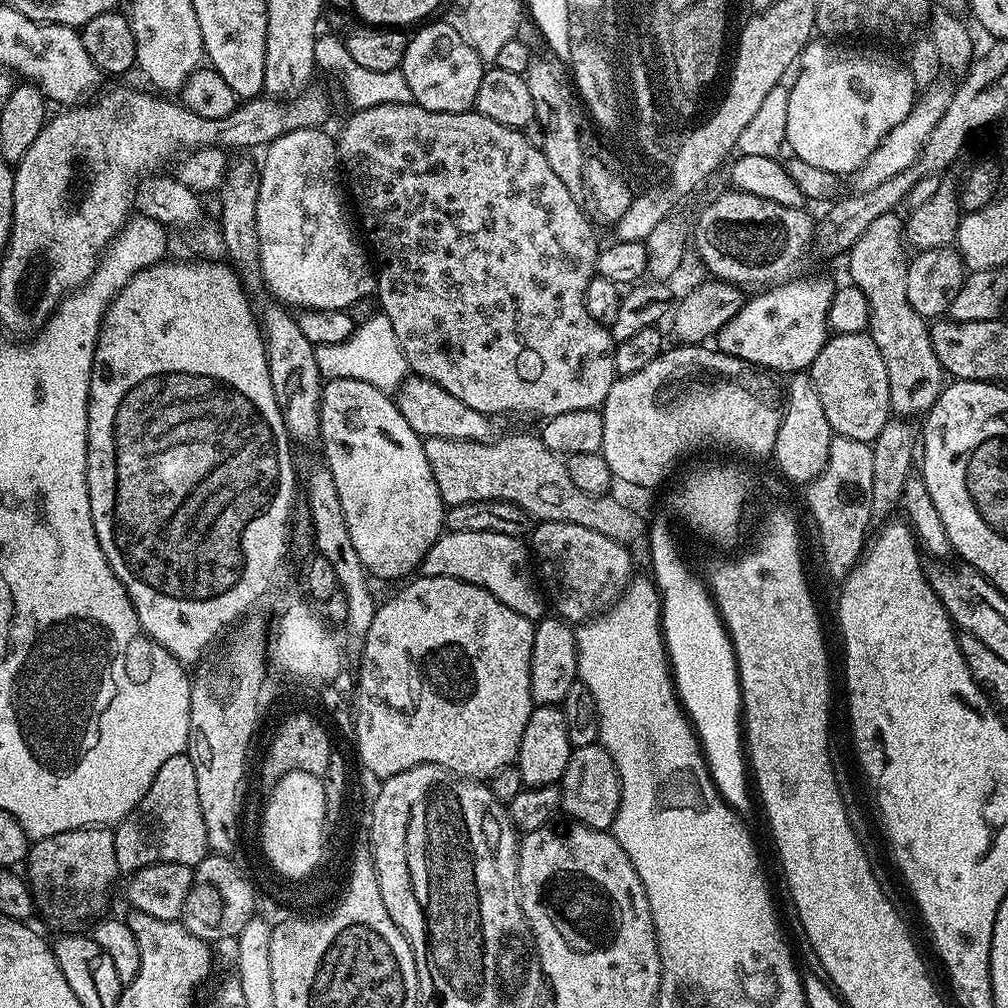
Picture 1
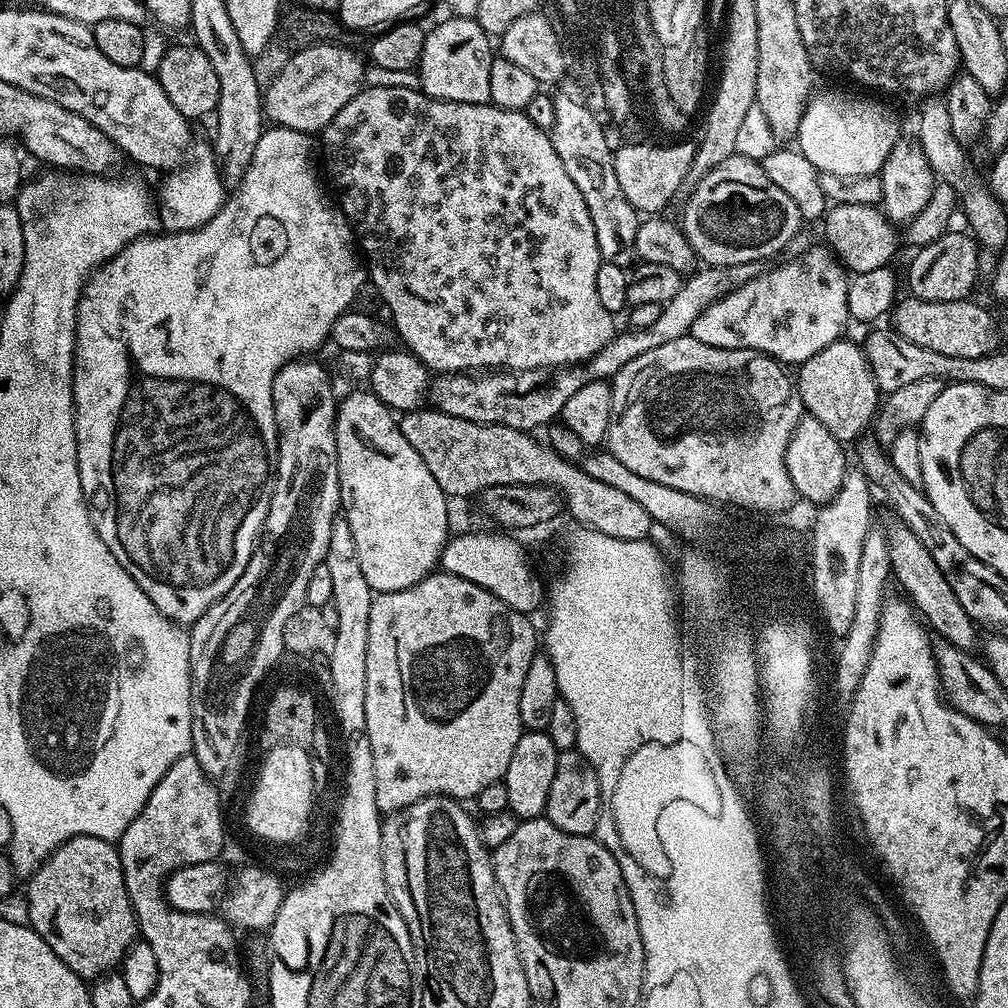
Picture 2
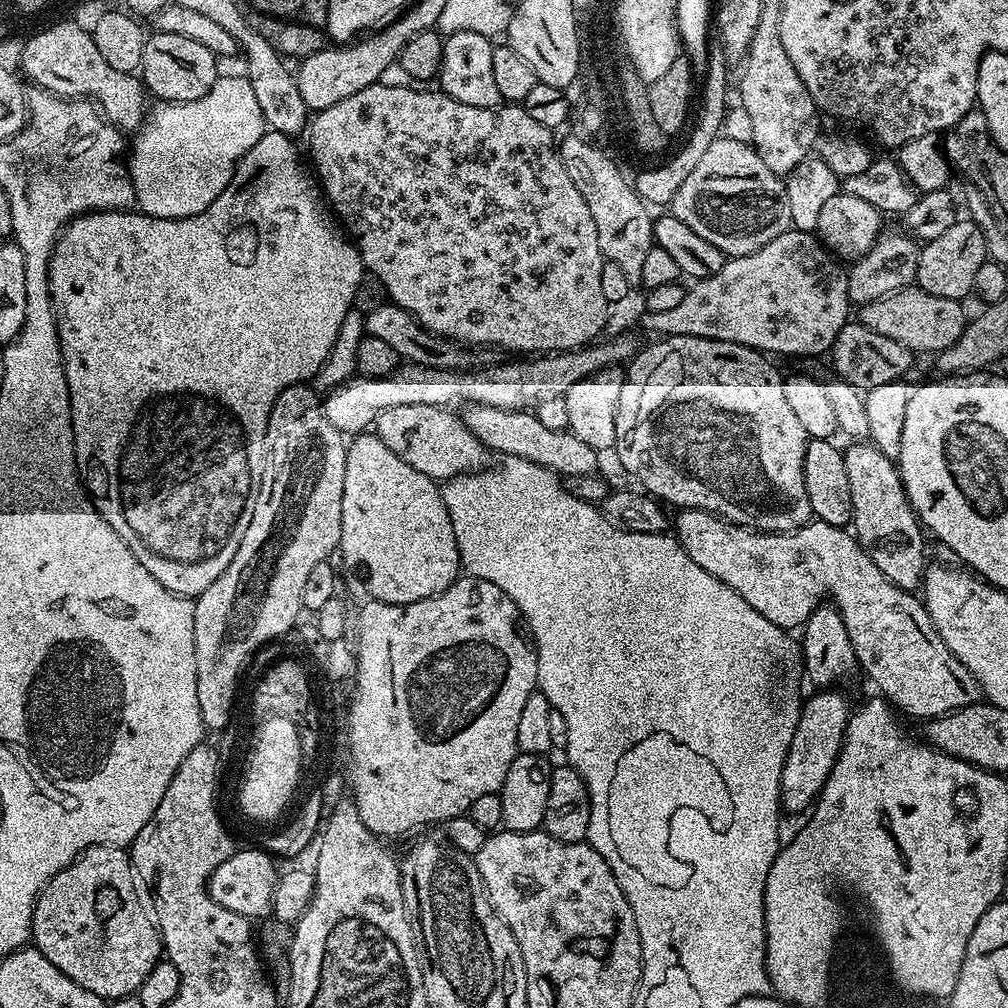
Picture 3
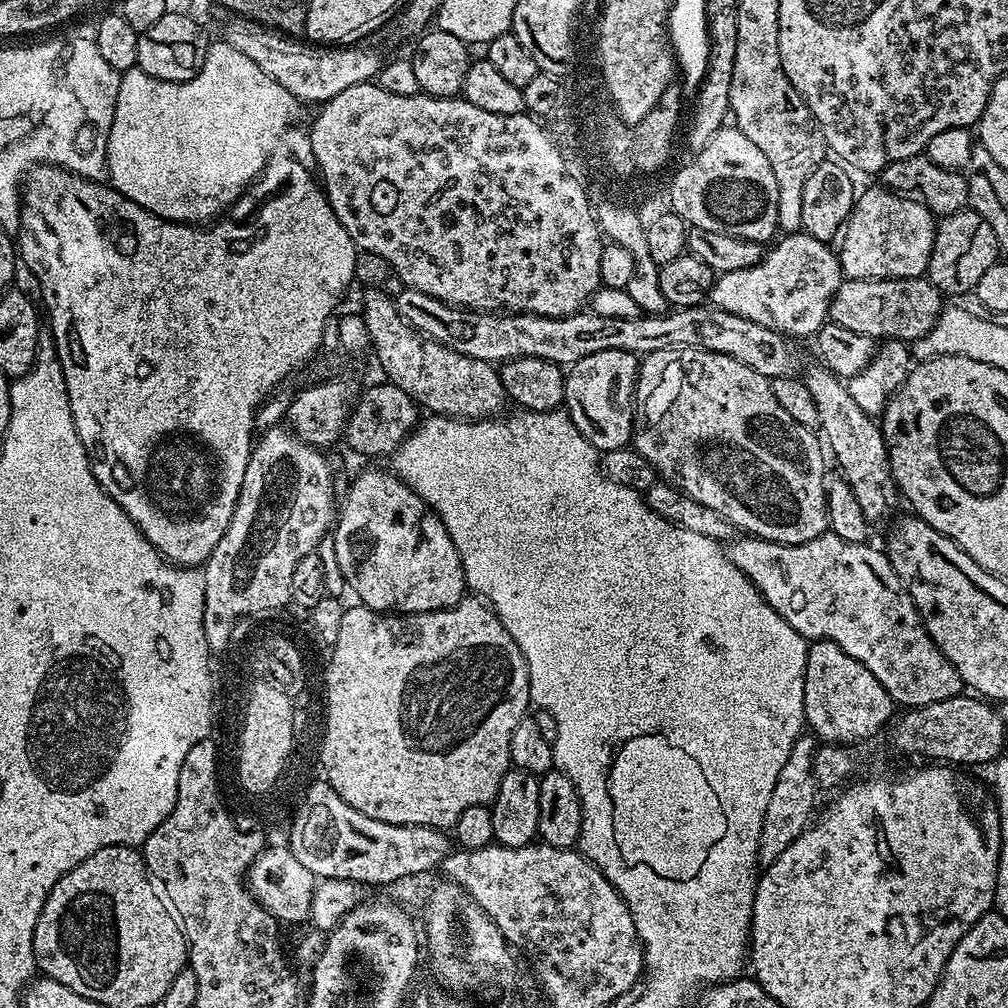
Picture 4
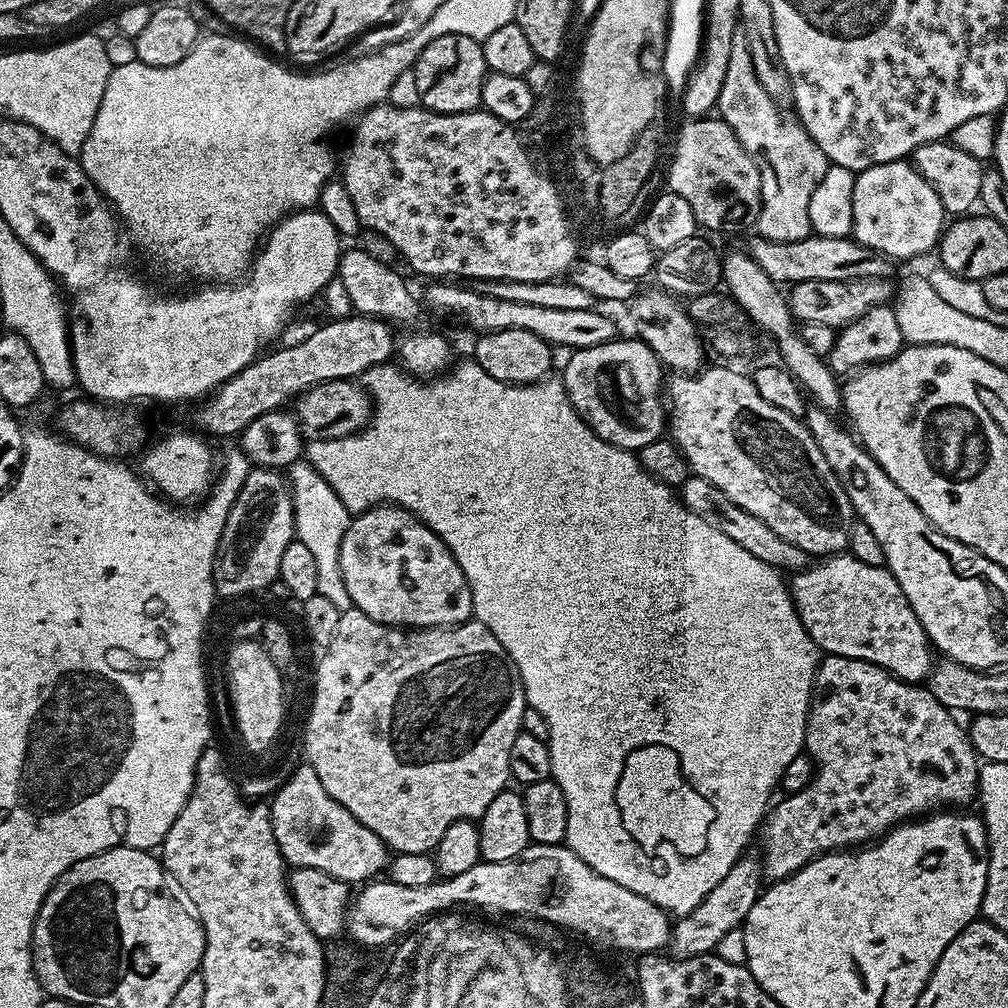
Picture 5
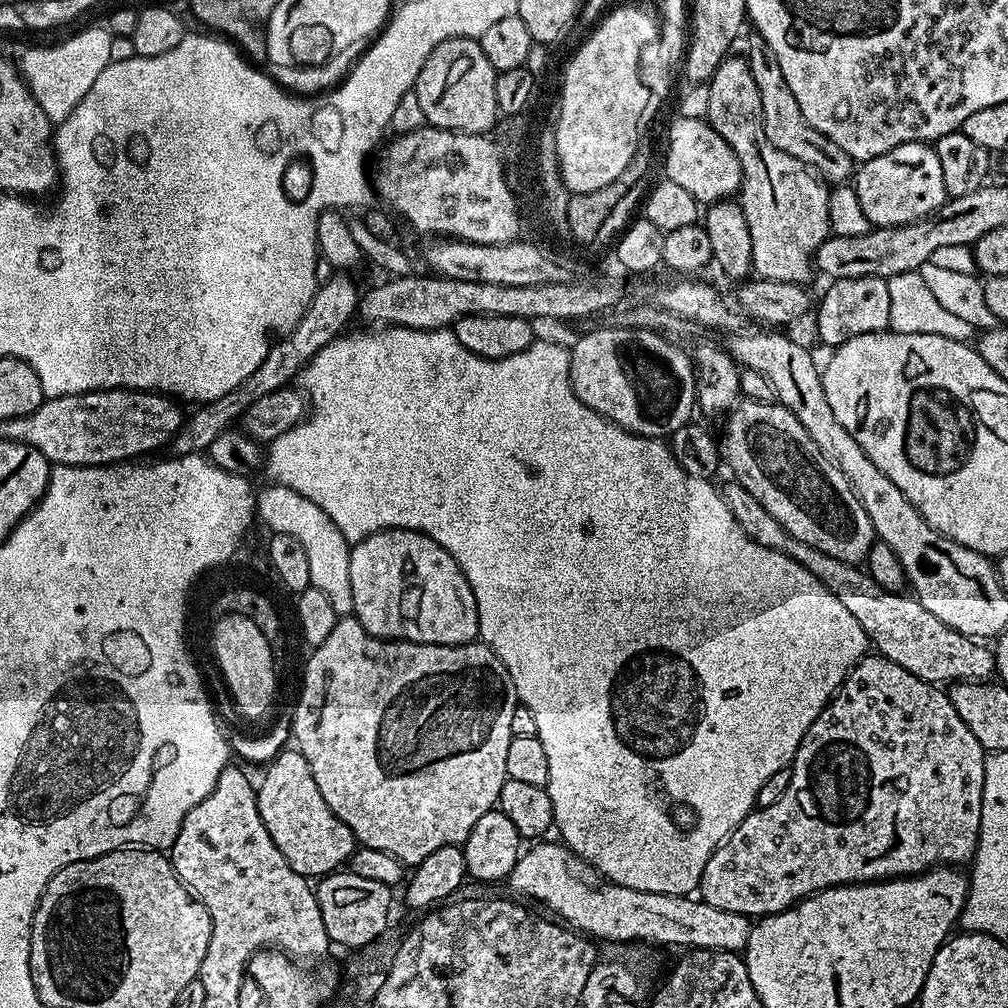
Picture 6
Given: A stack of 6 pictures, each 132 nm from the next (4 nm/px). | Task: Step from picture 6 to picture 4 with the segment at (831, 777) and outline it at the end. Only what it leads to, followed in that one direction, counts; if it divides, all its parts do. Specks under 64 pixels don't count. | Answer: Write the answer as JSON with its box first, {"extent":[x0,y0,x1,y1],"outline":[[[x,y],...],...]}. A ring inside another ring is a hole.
{"extent":[804,640,894,745],"outline":[[[832,640],[809,643],[804,675],[804,719],[821,741],[859,745],[864,742],[860,740],[868,740],[871,736],[873,739],[893,715],[894,701],[890,694],[862,662],[850,658],[850,654],[842,651]]]}

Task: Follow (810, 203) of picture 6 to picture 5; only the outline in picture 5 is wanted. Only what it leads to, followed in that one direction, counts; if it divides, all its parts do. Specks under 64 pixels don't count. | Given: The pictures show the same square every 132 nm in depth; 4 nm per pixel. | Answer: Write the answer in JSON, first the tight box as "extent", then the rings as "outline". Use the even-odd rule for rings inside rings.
{"extent":[716,30,830,242],"outline":[[[739,30],[731,43],[730,62],[716,108],[719,119],[734,130],[738,142],[746,154],[754,158],[760,171],[762,202],[754,225],[758,235],[774,242],[798,242],[813,235],[810,194],[814,194],[814,186],[822,182],[822,174],[826,174],[830,162],[799,119],[791,111],[783,112],[780,109],[783,107],[762,90],[762,82],[758,82],[758,74],[754,74],[754,62],[750,62],[746,34]]]}

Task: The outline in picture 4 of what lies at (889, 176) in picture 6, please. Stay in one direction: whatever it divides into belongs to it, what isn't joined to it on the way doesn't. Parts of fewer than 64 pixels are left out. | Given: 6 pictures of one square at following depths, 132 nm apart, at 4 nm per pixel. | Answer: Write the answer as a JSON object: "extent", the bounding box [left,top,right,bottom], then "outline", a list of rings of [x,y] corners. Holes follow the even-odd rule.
{"extent":[838,186,937,280],"outline":[[[875,186],[859,193],[842,229],[838,255],[843,275],[850,280],[889,280],[924,276],[928,270],[937,221],[932,211],[889,188]]]}

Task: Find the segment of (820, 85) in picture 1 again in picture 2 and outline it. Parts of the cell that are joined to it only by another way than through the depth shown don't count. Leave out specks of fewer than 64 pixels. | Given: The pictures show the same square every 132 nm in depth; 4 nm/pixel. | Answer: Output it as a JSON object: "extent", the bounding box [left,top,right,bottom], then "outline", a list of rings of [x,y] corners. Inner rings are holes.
{"extent":[795,88,894,176],"outline":[[[828,88],[825,92],[817,91],[812,99],[808,101],[806,110],[802,114],[802,122],[796,131],[795,139],[800,140],[798,151],[806,158],[810,158],[810,162],[820,173],[874,176],[883,168],[894,143],[892,112],[886,105],[871,100],[871,98],[876,99],[871,95],[860,95],[864,96],[855,96],[852,92],[839,92],[836,88]]]}

